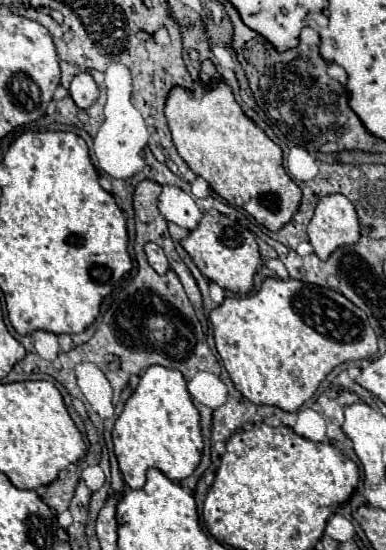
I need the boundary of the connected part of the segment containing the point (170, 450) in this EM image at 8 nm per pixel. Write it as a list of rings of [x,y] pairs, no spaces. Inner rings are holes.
[[[153,365],[141,375],[137,389],[115,421],[113,445],[123,481],[129,489],[141,489],[145,485],[149,467],[161,469],[171,481],[181,481],[197,469],[203,451],[199,411],[191,401],[181,371]]]

